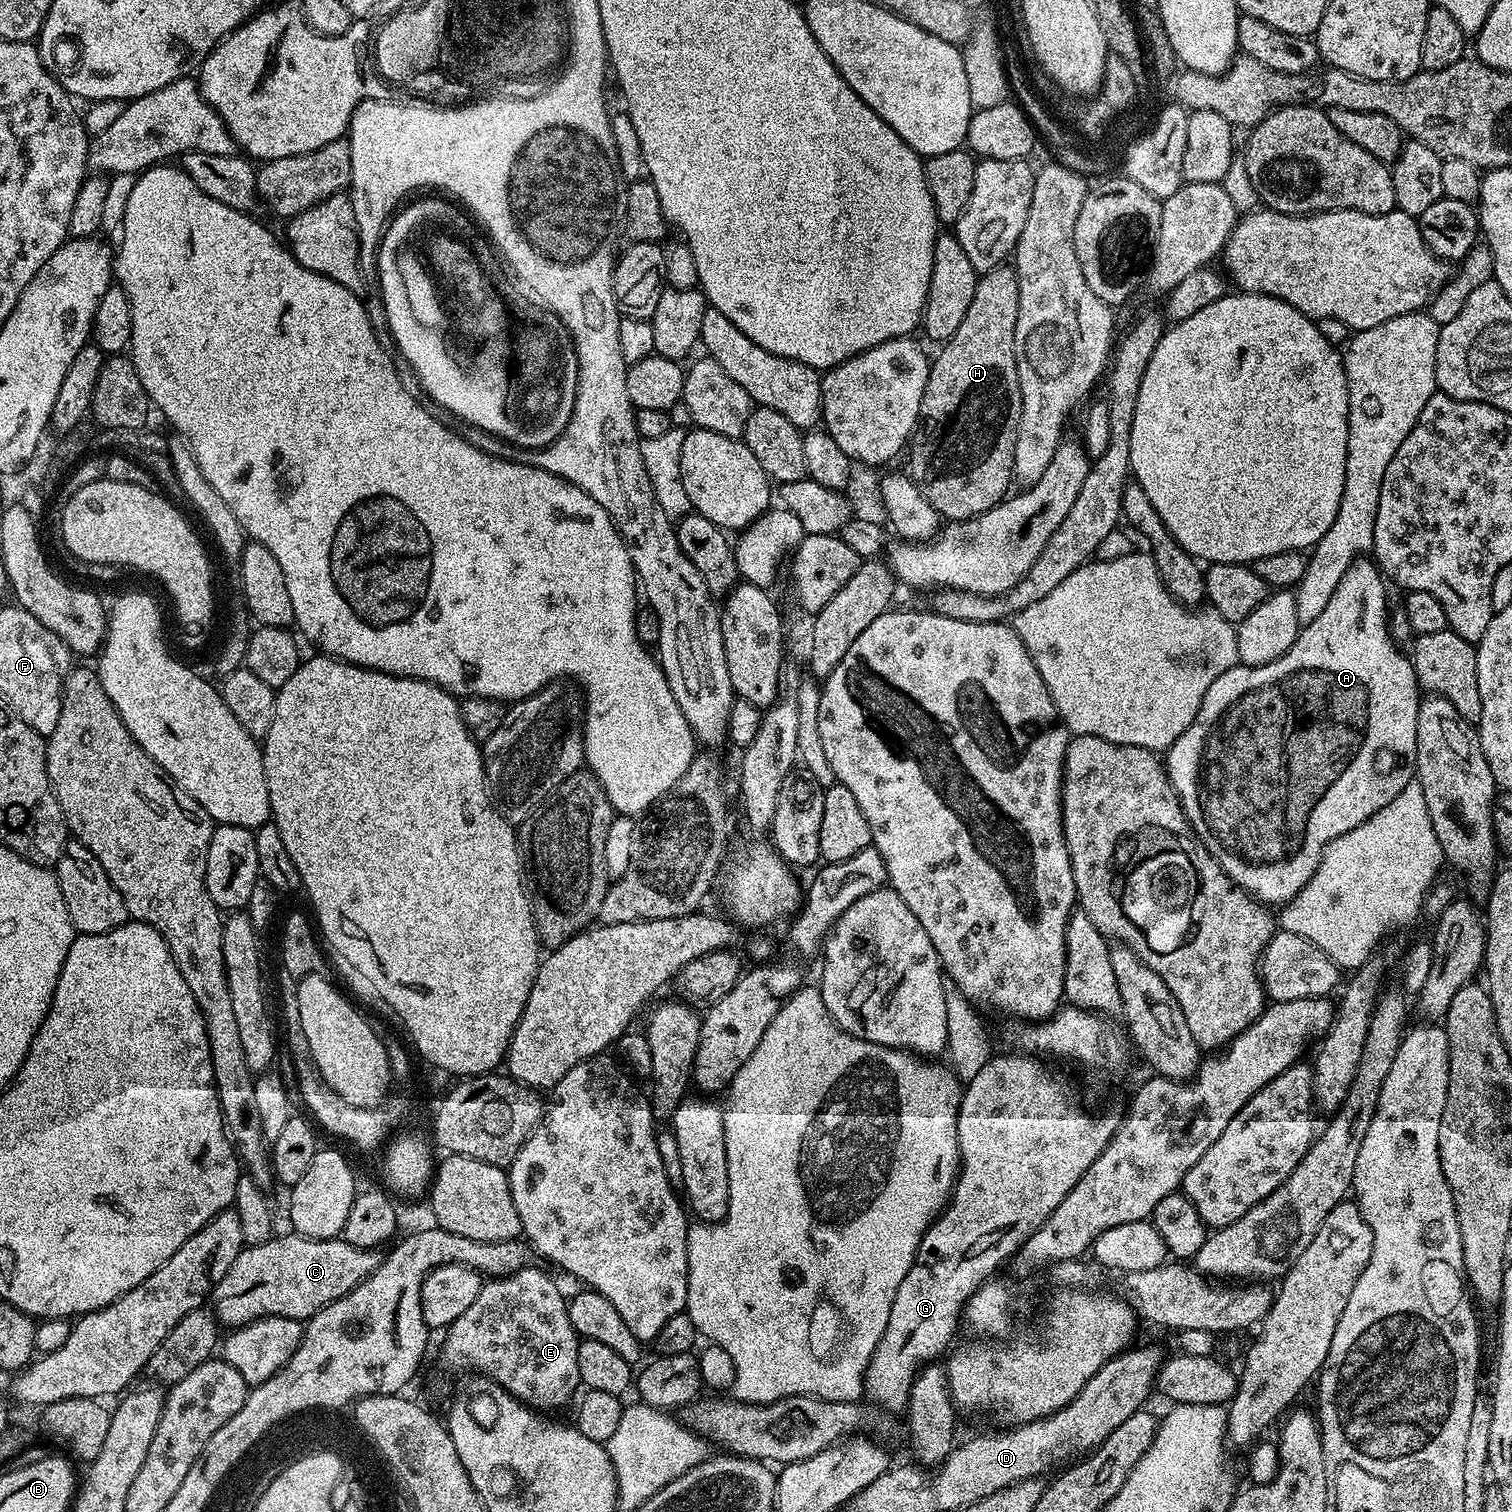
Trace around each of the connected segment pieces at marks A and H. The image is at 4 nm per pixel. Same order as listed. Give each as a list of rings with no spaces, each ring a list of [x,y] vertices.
[[[1356,559],[1346,570],[1346,574],[1342,574],[1342,582],[1334,586],[1334,595],[1330,602],[1326,602],[1322,614],[1318,614],[1314,622],[1301,627],[1294,646],[1290,646],[1290,650],[1286,650],[1282,658],[1253,668],[1249,664],[1237,663],[1235,668],[1226,670],[1226,674],[1218,674],[1218,678],[1214,678],[1210,690],[1206,690],[1206,698],[1202,698],[1202,706],[1198,706],[1198,714],[1194,714],[1194,722],[1186,726],[1186,730],[1166,749],[1163,757],[1162,763],[1168,773],[1168,781],[1172,783],[1176,797],[1180,799],[1189,829],[1215,858],[1218,866],[1222,866],[1232,883],[1244,889],[1249,896],[1256,897],[1265,906],[1283,906],[1295,898],[1302,886],[1310,882],[1314,870],[1318,870],[1318,862],[1326,846],[1334,838],[1354,830],[1354,826],[1362,826],[1362,822],[1378,814],[1382,806],[1394,802],[1394,798],[1398,798],[1398,794],[1402,794],[1405,786],[1414,779],[1416,723],[1422,689],[1416,681],[1416,671],[1411,659],[1405,653],[1404,656],[1400,653],[1401,645],[1393,639],[1389,628],[1390,607],[1388,608],[1388,592],[1384,589],[1384,584],[1386,585],[1385,577],[1371,559]]]
[[[1001,266],[983,273],[976,281],[974,299],[971,300],[970,306],[966,309],[966,318],[962,318],[962,323],[959,324],[958,330],[954,330],[951,338],[943,341],[941,348],[944,349],[937,356],[934,356],[928,369],[928,381],[926,382],[926,390],[922,394],[920,418],[906,449],[906,457],[908,456],[906,472],[907,475],[912,477],[912,483],[920,491],[922,498],[926,498],[926,502],[930,502],[930,506],[934,506],[934,510],[945,521],[969,520],[975,516],[980,516],[986,510],[990,510],[996,504],[1001,503],[1009,495],[1010,489],[1008,487],[1014,484],[1012,470],[1014,466],[1014,446],[1018,442],[1018,426],[1022,414],[1022,394],[1018,386],[1018,366],[1014,358],[1014,326],[1017,322],[1018,278],[1016,277],[1015,267]]]

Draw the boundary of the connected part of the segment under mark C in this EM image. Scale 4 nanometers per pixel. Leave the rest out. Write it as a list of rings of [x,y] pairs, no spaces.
[[[273,1235],[265,1244],[249,1244],[216,1283],[210,1297],[211,1311],[225,1329],[243,1328],[263,1316],[281,1316],[306,1322],[318,1310],[350,1294],[381,1262],[379,1251],[359,1248],[343,1238],[315,1240],[309,1236]]]

